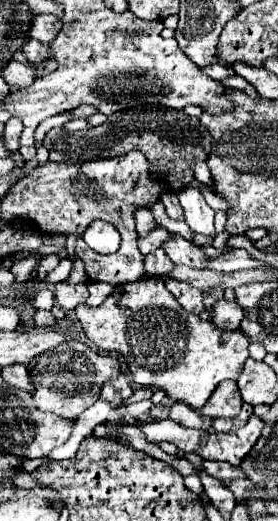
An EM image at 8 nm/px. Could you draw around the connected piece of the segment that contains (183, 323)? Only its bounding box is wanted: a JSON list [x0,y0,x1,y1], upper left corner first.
[75,277,249,407]

